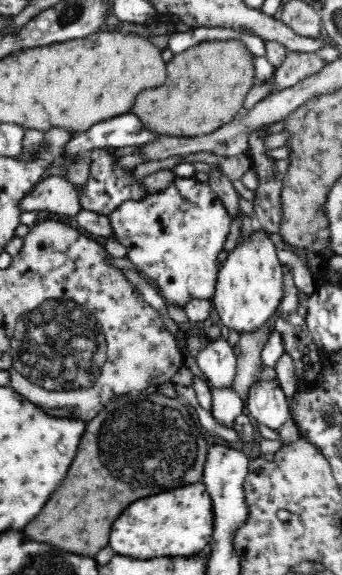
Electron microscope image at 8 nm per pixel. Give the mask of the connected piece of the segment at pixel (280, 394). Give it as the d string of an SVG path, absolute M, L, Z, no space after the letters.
M264 375L260 381L256 381L248 391L248 401L245 404L247 414L255 423L262 423L272 431L278 431L290 417L289 401L286 399L283 389L277 379L270 380Z

